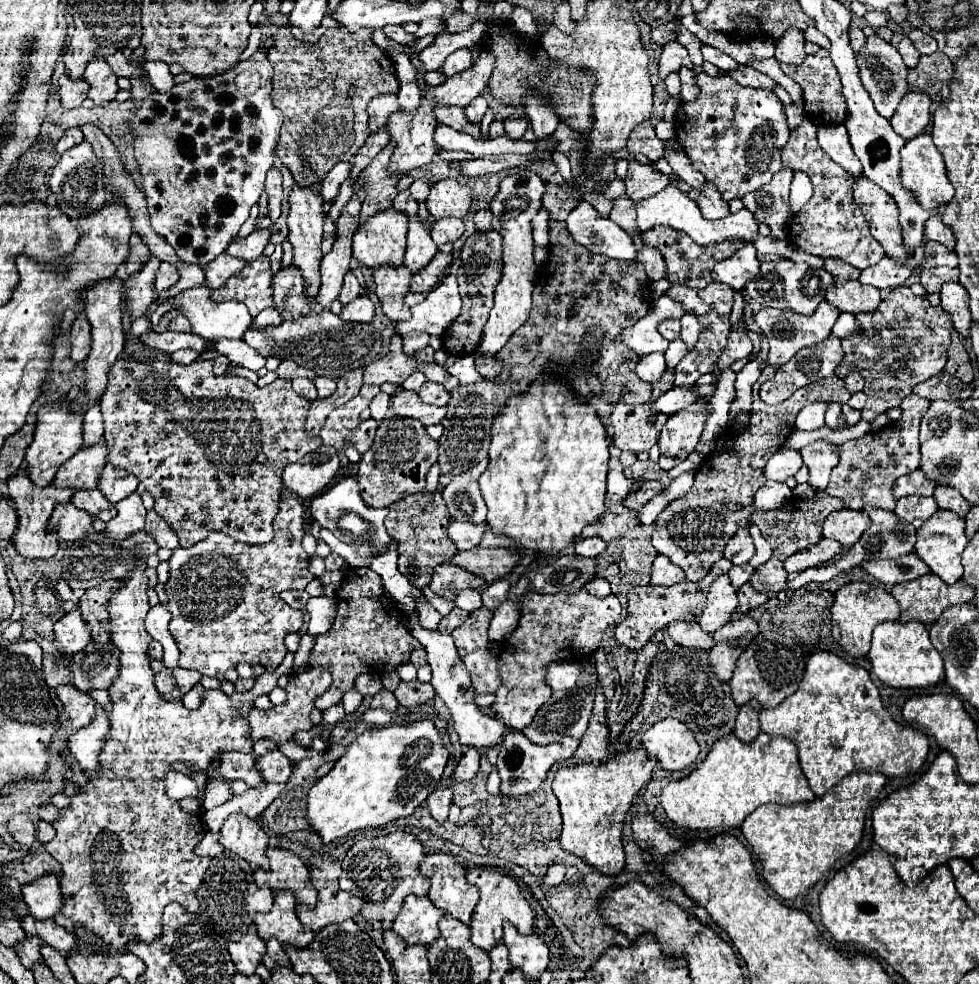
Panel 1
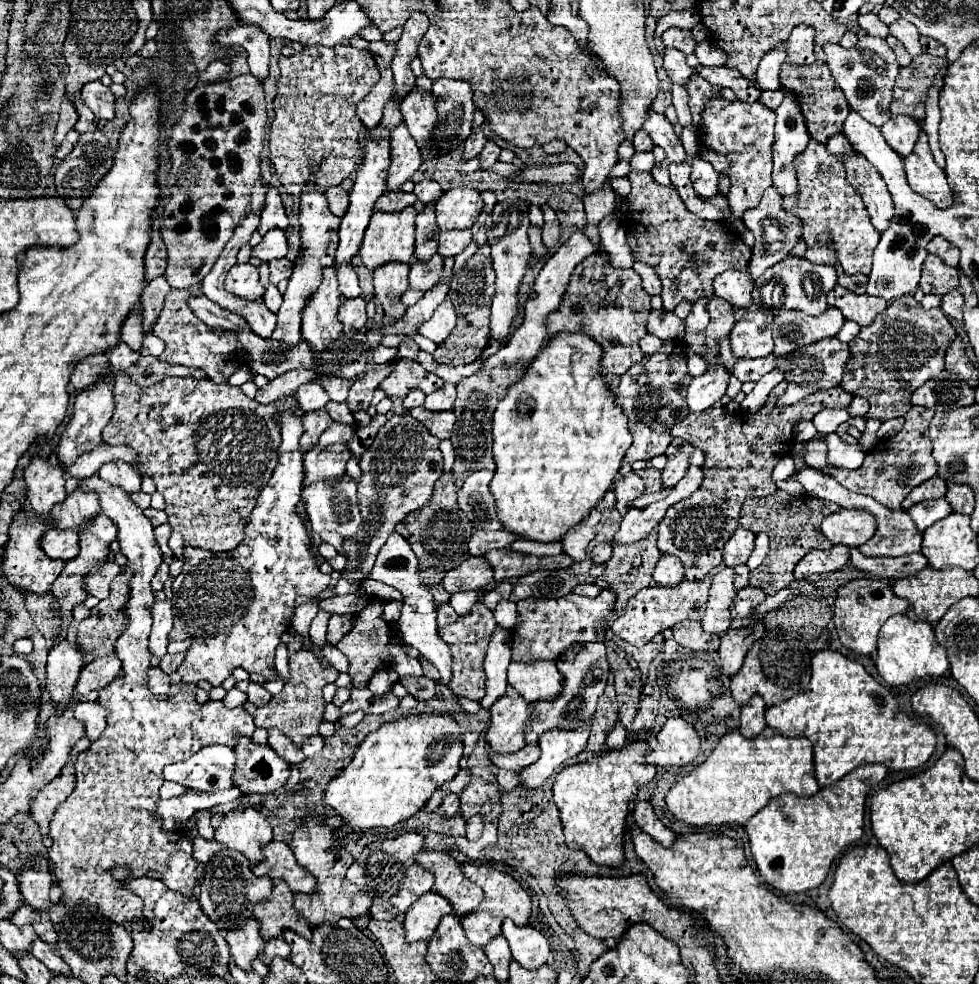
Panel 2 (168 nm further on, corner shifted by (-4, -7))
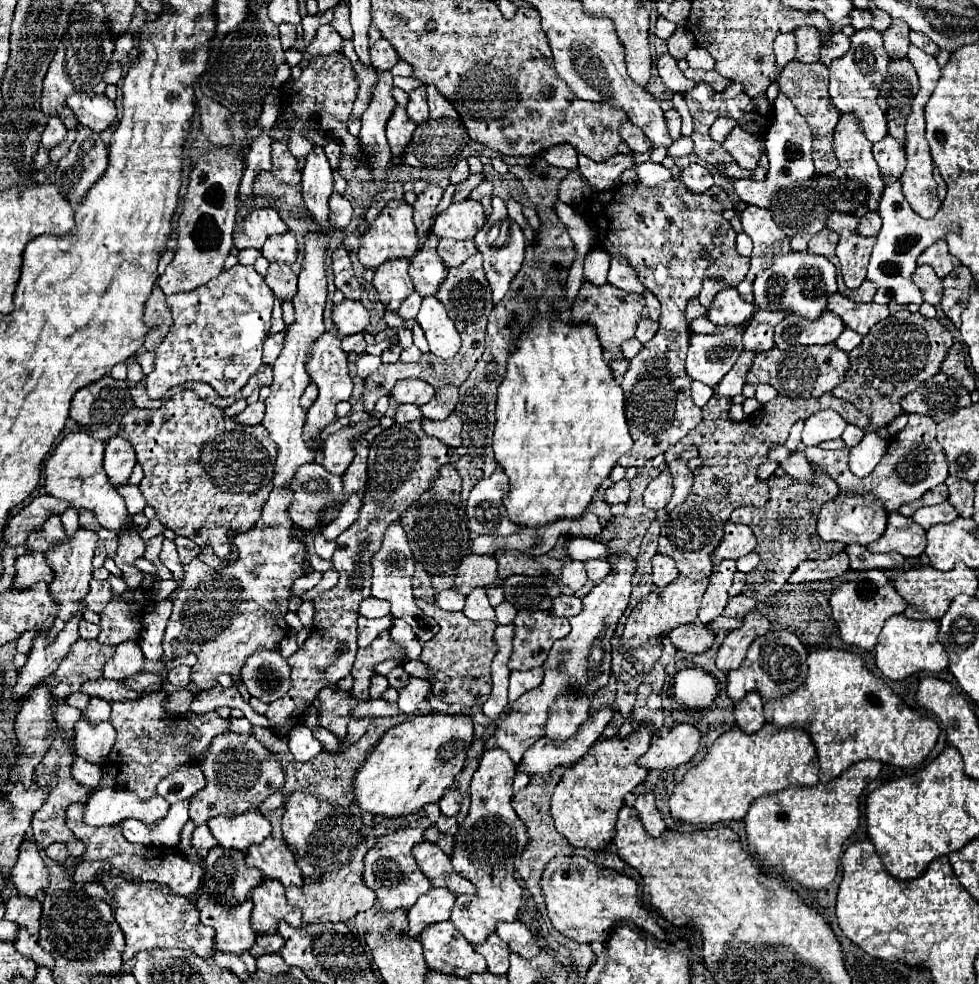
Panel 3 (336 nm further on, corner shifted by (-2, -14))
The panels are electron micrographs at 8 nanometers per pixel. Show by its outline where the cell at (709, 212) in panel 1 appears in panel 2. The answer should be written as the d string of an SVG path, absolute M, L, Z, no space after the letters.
M696 156L692 160L690 180L694 184L696 194L702 198L712 198L714 194L718 194L718 172L702 156Z

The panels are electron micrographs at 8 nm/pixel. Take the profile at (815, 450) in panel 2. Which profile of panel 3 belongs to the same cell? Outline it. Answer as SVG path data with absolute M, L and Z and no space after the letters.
M916 413L908 415L908 425L898 435L894 435L894 439L890 439L888 451L884 453L884 457L880 459L876 469L864 479L850 473L844 449L842 451L824 451L820 447L806 447L804 455L812 465L826 471L838 483L840 491L872 493L876 497L876 501L880 501L888 513L898 511L898 507L904 503L920 499L926 491L944 483L948 477L946 455L936 441L936 421L930 419L928 415L916 415Z

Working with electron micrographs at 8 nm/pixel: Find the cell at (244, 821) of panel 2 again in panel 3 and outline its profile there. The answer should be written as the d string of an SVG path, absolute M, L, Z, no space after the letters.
M246 811L232 817L220 815L210 819L208 827L222 847L238 849L242 853L246 853L250 845L264 841L272 833L268 819L256 811Z

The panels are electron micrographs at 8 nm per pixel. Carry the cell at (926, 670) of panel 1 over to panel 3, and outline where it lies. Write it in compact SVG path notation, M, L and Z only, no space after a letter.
M904 615L886 619L878 643L876 643L876 665L892 681L902 681L920 671L942 671L948 667L948 655L938 643L938 623L936 621L912 621Z

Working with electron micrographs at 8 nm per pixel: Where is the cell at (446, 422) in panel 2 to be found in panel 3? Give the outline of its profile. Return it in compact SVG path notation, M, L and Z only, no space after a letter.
M452 413L450 417L442 419L442 421L430 421L430 419L422 419L422 429L430 435L436 437L440 441L444 441L448 447L460 447L460 431L462 431L462 421L456 413Z

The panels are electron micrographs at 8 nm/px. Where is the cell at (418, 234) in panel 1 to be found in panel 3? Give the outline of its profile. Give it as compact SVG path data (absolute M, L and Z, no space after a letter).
M434 183L428 187L426 193L418 195L414 203L414 223L416 223L416 235L420 239L426 239L432 231L432 221L434 221L434 211L442 199L442 189Z

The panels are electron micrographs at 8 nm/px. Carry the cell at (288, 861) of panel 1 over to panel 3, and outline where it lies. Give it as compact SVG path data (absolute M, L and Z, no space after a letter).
M268 837L262 843L252 845L246 853L246 865L260 869L268 879L278 879L284 887L304 885L296 859L284 841Z

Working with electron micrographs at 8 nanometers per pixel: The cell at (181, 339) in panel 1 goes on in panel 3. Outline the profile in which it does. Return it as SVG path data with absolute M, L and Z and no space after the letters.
M142 351L142 353L138 353L136 359L138 359L138 363L146 375L154 369L154 353L152 351Z

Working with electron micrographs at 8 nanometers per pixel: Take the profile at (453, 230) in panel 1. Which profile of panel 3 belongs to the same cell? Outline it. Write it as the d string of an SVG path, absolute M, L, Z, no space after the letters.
M440 239L438 243L438 255L444 261L446 267L458 267L464 263L470 255L474 255L476 243L474 241L456 241L456 239Z

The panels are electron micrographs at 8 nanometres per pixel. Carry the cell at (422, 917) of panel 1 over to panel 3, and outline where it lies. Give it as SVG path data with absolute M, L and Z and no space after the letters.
M432 887L408 911L408 921L410 921L408 935L418 939L424 927L450 919L450 911L454 907L454 901L456 901L456 897L448 889L434 889Z

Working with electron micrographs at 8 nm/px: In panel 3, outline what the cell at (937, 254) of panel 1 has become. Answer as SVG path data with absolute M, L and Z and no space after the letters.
M920 265L914 273L914 283L922 291L922 299L930 305L938 305L942 299L942 279L934 273L932 267Z

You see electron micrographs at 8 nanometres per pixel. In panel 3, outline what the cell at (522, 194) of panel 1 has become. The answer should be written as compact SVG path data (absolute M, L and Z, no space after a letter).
M494 211L494 215L488 217L488 221L484 223L484 227L474 237L474 243L476 243L478 251L484 257L484 273L486 273L486 279L488 279L490 287L492 287L494 303L500 303L504 299L504 295L508 293L508 289L510 289L510 281L514 279L514 275L522 267L524 247L526 247L524 233L522 233L522 229L512 219L496 221L496 211Z

